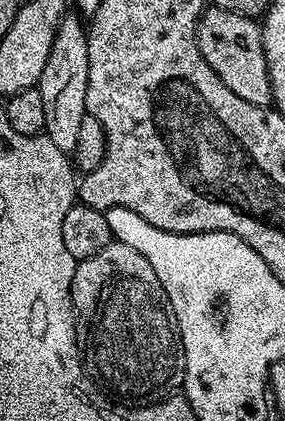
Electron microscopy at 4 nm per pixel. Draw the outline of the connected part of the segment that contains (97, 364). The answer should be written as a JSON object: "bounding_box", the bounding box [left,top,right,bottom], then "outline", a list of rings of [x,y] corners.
{"bounding_box":[70,240,186,404],"outline":[[[112,240],[107,246],[100,248],[100,252],[96,252],[96,256],[88,256],[87,258],[81,259],[74,268],[72,284],[70,285],[70,299],[74,305],[76,346],[80,351],[80,357],[95,383],[101,384],[111,395],[114,393],[115,396],[113,395],[113,397],[115,399],[121,400],[126,404],[160,402],[163,398],[171,397],[177,391],[174,389],[177,386],[179,389],[185,383],[186,361],[182,358],[182,343],[178,341],[178,326],[174,322],[174,313],[170,307],[170,301],[160,284],[160,280],[156,276],[156,272],[152,272],[152,264],[148,264],[148,260],[144,260],[144,256],[140,256],[140,252],[136,252],[136,248],[128,248],[128,244]]]}

